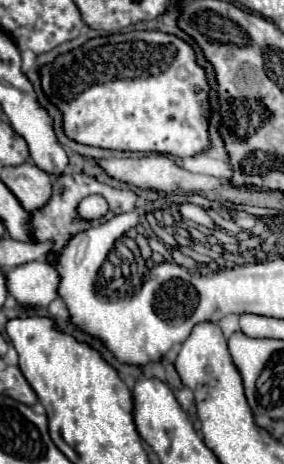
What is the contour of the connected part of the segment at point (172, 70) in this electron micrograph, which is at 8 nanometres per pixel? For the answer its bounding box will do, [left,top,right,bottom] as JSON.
[41,31,211,157]

